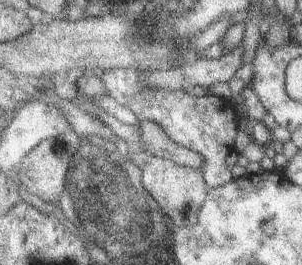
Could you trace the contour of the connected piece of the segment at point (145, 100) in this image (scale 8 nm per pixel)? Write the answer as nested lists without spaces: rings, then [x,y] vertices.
[[[135,68],[113,69],[103,75],[109,93],[121,101],[121,105],[135,111],[141,121],[159,121],[173,141],[201,153],[206,159],[203,177],[210,188],[226,185],[234,180],[232,167],[226,165],[229,155],[236,150],[239,131],[239,115],[231,102],[209,92],[194,90],[163,91],[153,89],[141,79]]]

